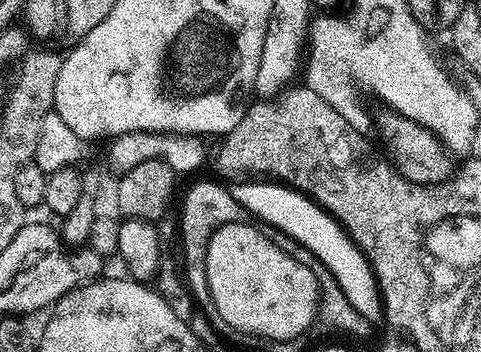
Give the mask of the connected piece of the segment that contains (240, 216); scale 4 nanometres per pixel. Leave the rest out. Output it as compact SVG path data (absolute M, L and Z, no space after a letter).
M198 181L186 193L182 201L182 257L186 260L184 280L190 287L190 295L194 298L197 308L220 331L226 329L224 319L220 319L220 311L216 311L216 303L212 303L212 295L208 291L208 275L200 271L200 263L205 262L206 248L212 235L220 227L228 223L246 221L247 211L230 194L229 188L224 184L217 185L214 181Z

